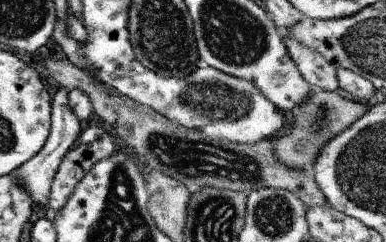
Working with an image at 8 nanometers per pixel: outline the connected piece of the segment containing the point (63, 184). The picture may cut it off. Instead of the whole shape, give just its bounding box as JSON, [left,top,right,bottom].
[48,126,114,213]

